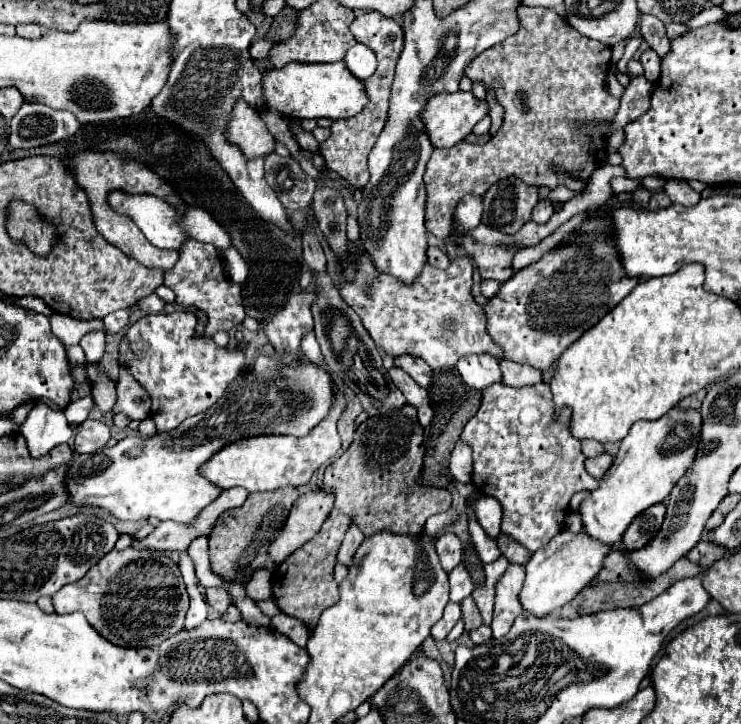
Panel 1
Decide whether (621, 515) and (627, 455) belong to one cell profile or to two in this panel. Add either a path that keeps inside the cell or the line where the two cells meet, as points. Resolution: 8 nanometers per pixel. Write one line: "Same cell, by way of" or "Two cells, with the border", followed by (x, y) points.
Same cell, by way of (625, 485)

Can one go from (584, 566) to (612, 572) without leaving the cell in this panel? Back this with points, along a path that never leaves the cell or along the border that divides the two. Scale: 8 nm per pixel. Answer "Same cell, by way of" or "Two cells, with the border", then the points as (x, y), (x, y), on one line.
Two cells, with the border (559, 614), (561, 609), (568, 602), (571, 602), (586, 586), (589, 586), (590, 582), (602, 571), (604, 560), (609, 557), (614, 547)

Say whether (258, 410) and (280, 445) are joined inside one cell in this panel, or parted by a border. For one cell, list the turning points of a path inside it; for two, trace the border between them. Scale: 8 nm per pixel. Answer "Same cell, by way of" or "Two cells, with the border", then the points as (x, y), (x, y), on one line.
Two cells, with the border (232, 442), (242, 439), (243, 437), (257, 436), (259, 435), (259, 433), (274, 433), (300, 437), (305, 436), (305, 433), (308, 433), (315, 426)

